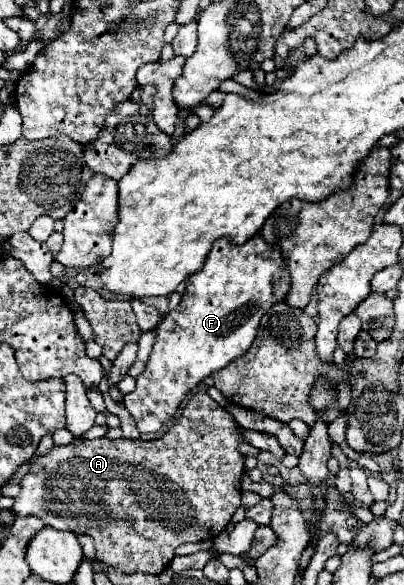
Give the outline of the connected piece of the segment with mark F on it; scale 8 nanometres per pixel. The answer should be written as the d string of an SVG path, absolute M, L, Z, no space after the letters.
M252 236L248 242L234 246L226 238L214 242L214 248L210 250L210 256L198 274L190 276L186 282L186 290L182 294L182 302L166 314L162 324L158 326L156 342L152 348L152 354L148 358L146 370L136 380L134 392L124 396L124 406L136 420L136 426L140 432L156 432L162 428L178 410L180 402L188 392L192 392L206 376L210 376L216 370L222 370L228 366L236 356L246 352L250 344L254 342L256 328L264 312L286 298L286 292L290 288L290 276L286 272L286 262L282 260L278 250L272 250L262 236Z

